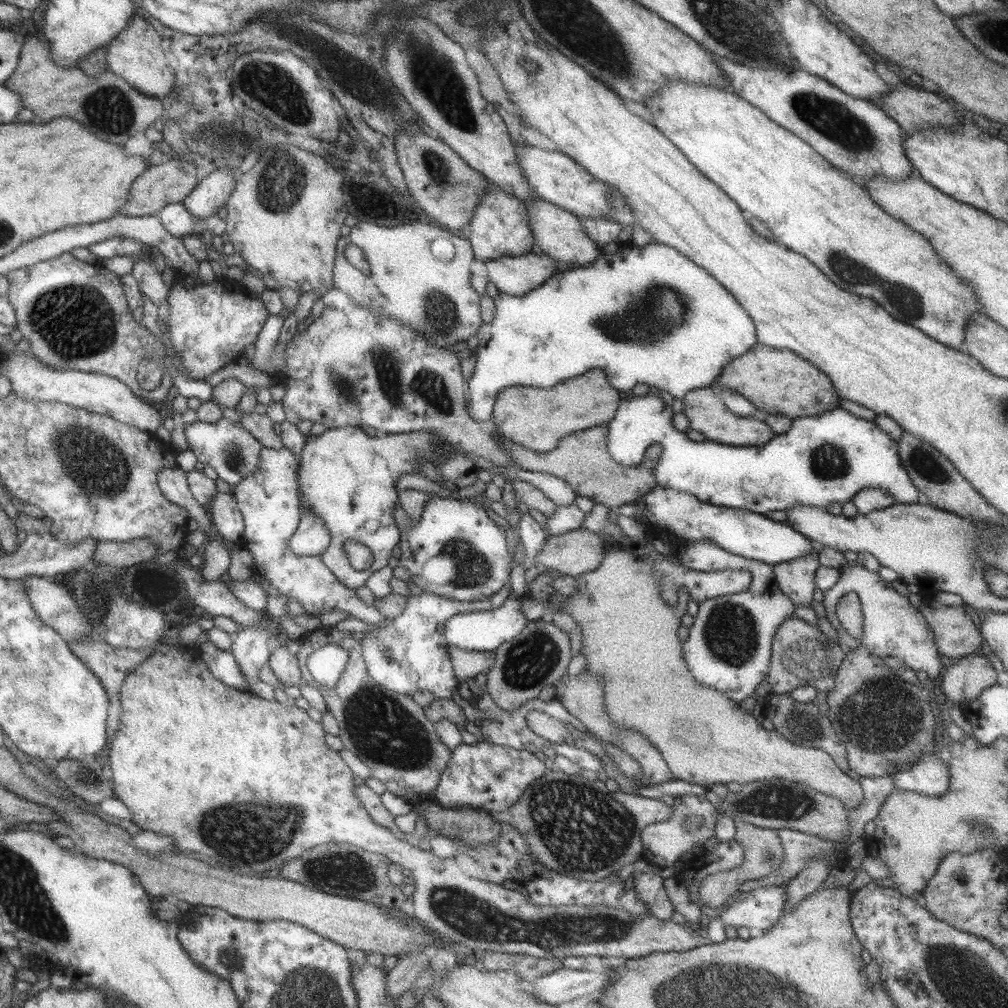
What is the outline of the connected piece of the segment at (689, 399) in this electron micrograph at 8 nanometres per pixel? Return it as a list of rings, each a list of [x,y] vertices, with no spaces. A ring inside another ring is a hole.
[[[709,386],[690,390],[683,396],[682,402],[682,414],[686,420],[689,420],[689,427],[701,433],[707,440],[735,447],[761,447],[761,444],[769,442],[776,436],[776,433],[765,422],[759,422],[752,417],[736,416],[729,412],[716,396],[715,390]]]

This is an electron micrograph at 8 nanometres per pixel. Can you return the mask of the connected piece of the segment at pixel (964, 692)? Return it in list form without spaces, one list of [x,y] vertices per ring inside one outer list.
[[[982,652],[965,655],[946,669],[940,689],[948,702],[960,704],[973,700],[985,687],[997,682],[996,671]]]

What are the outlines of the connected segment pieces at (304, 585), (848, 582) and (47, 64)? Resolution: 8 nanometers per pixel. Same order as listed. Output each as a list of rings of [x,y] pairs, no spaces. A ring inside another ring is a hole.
[[[282,447],[279,451],[262,448],[258,461],[258,468],[255,472],[249,472],[243,476],[235,486],[231,487],[231,494],[235,499],[242,520],[244,521],[244,532],[240,541],[241,547],[247,548],[251,552],[254,568],[254,577],[269,583],[270,586],[287,597],[287,602],[295,600],[303,607],[303,614],[309,616],[319,616],[325,611],[344,610],[351,617],[361,620],[363,627],[367,628],[371,624],[381,622],[384,616],[377,611],[375,606],[363,604],[354,590],[341,584],[333,573],[321,562],[319,558],[295,554],[287,546],[289,538],[295,533],[300,520],[299,490],[297,490],[297,469],[298,458],[296,454],[290,452],[287,448]]]
[[[859,564],[841,567],[839,574],[837,582],[829,590],[822,591],[821,602],[827,620],[839,635],[839,644],[849,650],[863,646],[871,654],[883,660],[885,657],[895,656],[910,670],[927,673],[927,682],[935,678],[942,667],[939,661],[941,654],[937,650],[933,631],[928,627],[925,617],[917,610],[917,607],[909,604],[907,597],[896,592],[891,587],[891,583],[883,580],[879,573],[871,572]],[[847,592],[854,592],[858,596],[862,608],[863,631],[859,639],[852,637],[841,626],[836,616],[837,601]]]
[[[33,35],[25,37],[18,64],[3,85],[19,95],[21,106],[31,110],[35,122],[69,117],[89,128],[99,140],[113,144],[121,145],[129,136],[147,130],[164,113],[163,104],[157,97],[141,94],[107,68],[89,77],[76,65],[55,65],[48,44]]]

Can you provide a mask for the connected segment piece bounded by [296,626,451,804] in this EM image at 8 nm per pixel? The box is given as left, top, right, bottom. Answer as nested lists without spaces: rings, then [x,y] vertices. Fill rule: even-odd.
[[[319,627],[311,631],[309,638],[301,644],[296,657],[298,658],[298,667],[300,669],[303,684],[315,687],[320,691],[325,700],[327,711],[333,715],[339,727],[339,738],[342,746],[352,752],[365,764],[371,772],[371,777],[377,778],[382,782],[387,791],[395,796],[405,799],[410,804],[423,802],[429,798],[431,790],[435,790],[437,782],[449,762],[451,750],[447,748],[438,738],[434,731],[434,723],[425,716],[422,707],[417,705],[409,695],[398,695],[393,691],[386,690],[385,687],[374,682],[369,677],[365,668],[365,661],[361,655],[361,643],[353,638],[353,633],[341,631],[335,627]],[[333,643],[347,650],[349,659],[340,678],[337,679],[335,686],[328,689],[317,684],[306,668],[306,658],[321,645]]]

